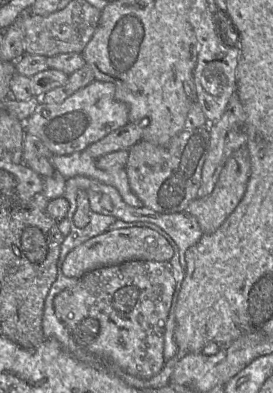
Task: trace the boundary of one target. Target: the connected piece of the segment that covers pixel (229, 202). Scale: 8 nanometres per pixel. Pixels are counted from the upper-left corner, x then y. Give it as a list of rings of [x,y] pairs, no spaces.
[[[246,146],[236,150],[226,161],[212,193],[193,199],[187,212],[198,221],[203,234],[214,233],[242,200],[251,173]]]

